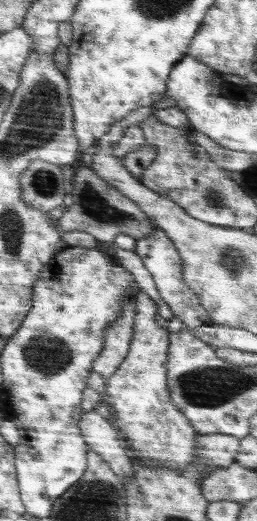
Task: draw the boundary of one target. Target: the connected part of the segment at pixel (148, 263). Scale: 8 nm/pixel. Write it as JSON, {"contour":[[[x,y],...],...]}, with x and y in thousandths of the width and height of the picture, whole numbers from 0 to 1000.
{"contour":[[[607,432],[607,445],[529,461],[529,476],[518,482],[545,491],[560,511],[591,526],[607,553],[630,576],[646,580],[654,591],[669,597],[669,605],[700,612],[724,624],[724,630],[829,622],[817,618],[774,568],[732,549],[716,536],[716,503],[693,476],[615,432]]]}

